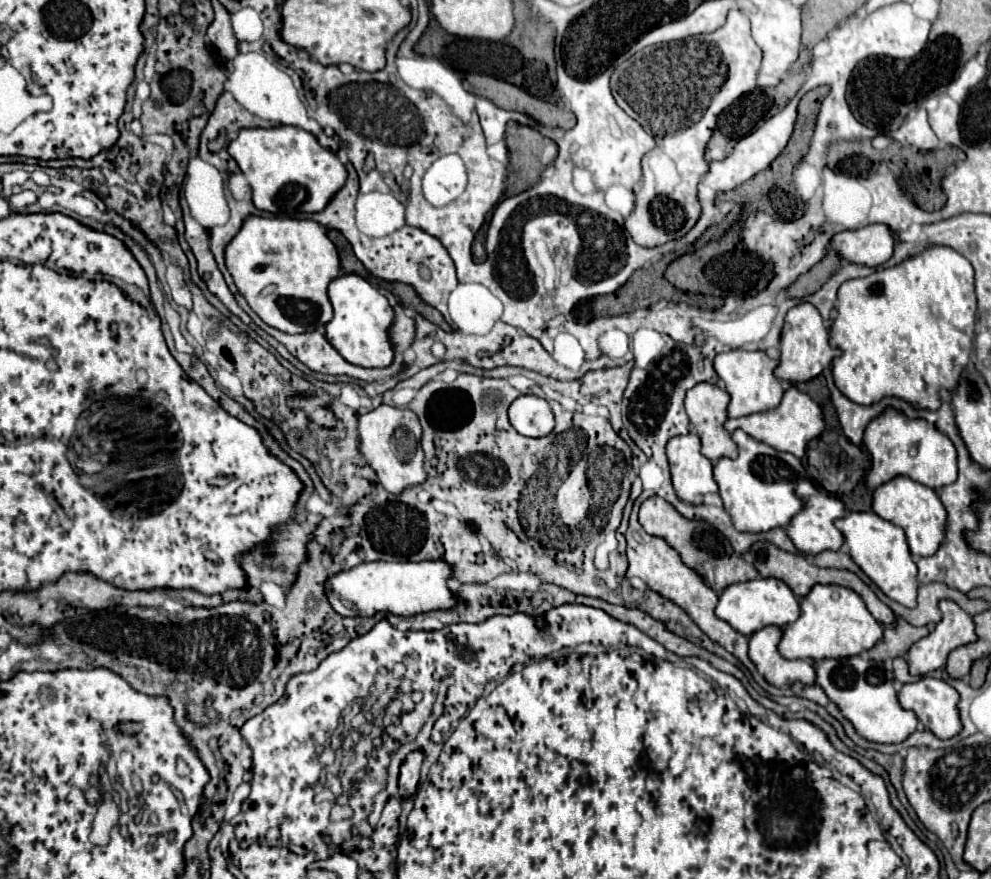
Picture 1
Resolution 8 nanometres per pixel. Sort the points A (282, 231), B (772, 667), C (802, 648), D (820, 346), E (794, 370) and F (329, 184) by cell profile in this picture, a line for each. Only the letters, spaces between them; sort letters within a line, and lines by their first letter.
A
B
C
D E
F

